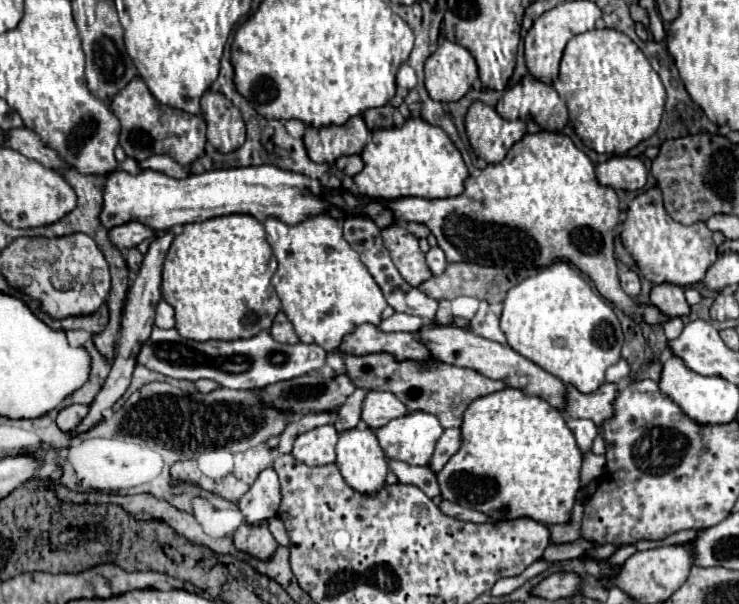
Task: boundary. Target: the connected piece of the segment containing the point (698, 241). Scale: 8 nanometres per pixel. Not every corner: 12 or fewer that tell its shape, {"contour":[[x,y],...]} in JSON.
{"contour":[[650,188],[622,244],[652,284],[694,286],[718,258],[704,222],[684,226]]}

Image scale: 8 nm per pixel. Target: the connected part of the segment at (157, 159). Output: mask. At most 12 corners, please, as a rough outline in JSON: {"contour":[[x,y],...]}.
{"contour":[[150,156],[140,168],[162,172],[170,178],[186,178],[186,166],[170,156]]}

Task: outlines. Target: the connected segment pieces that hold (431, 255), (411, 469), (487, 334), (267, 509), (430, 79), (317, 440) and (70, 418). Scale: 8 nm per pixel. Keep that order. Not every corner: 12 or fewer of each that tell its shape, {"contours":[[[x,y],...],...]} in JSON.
{"contours":[[[438,246],[428,250],[432,274],[444,272],[448,266],[446,256]],[[390,460],[398,482],[440,496],[436,472],[428,466]],[[480,302],[470,330],[482,338],[506,344],[500,318],[490,304]],[[264,468],[238,500],[246,522],[270,520],[280,508],[280,482]],[[450,40],[426,60],[432,100],[460,100],[478,78],[472,54]],[[318,426],[296,438],[292,456],[308,466],[336,460],[336,428]],[[70,404],[58,412],[58,428],[70,432],[86,414],[86,404]]]}

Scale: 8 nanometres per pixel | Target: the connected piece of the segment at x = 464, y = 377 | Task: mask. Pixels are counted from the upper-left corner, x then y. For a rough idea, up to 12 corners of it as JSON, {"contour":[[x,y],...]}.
{"contour":[[344,356],[346,374],[442,428],[506,388],[434,358]]}

